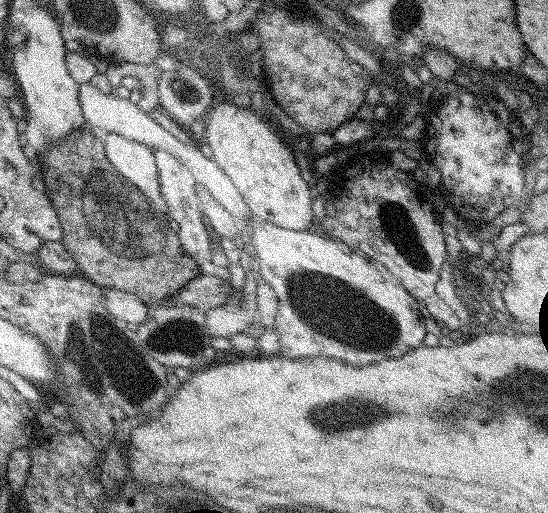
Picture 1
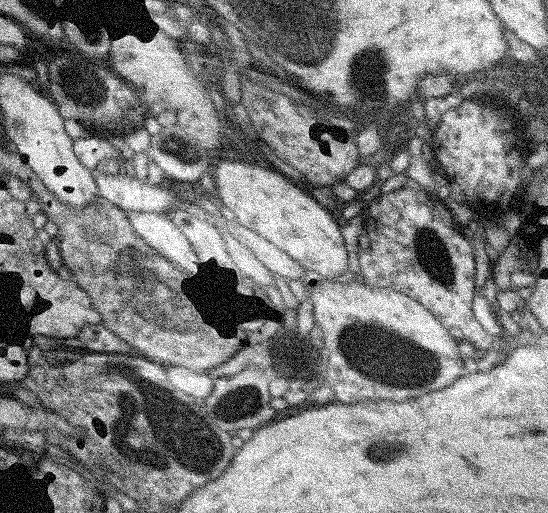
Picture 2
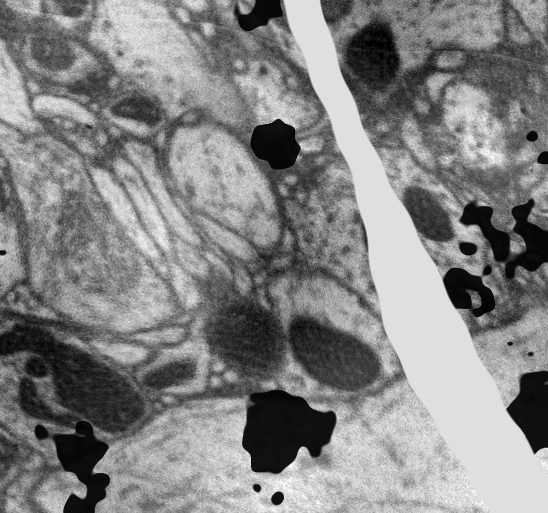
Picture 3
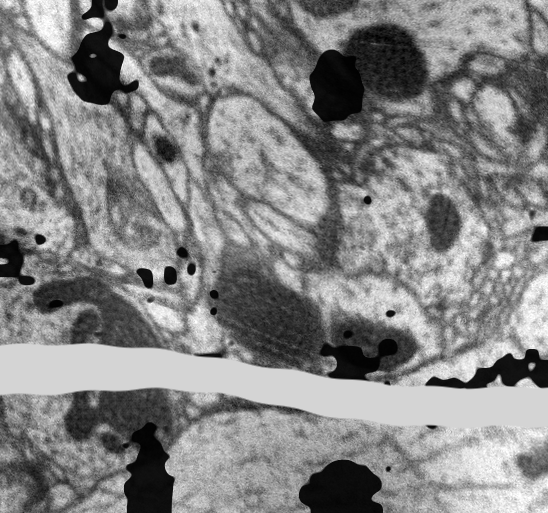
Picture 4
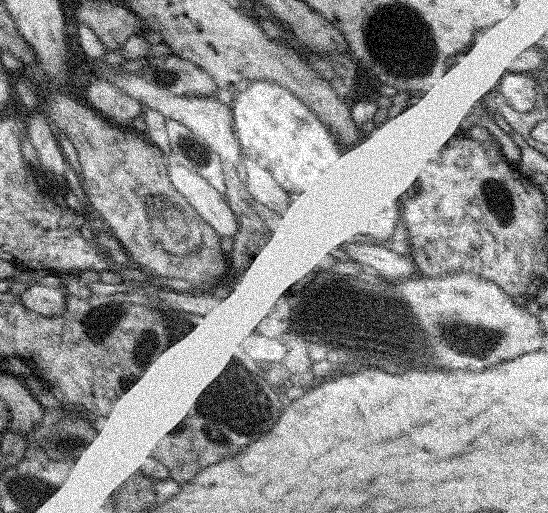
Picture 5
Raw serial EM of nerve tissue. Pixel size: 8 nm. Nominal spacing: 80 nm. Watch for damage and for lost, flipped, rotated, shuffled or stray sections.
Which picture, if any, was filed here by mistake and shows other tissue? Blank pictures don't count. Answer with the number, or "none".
none

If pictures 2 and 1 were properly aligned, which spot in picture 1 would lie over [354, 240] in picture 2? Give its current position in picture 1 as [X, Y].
[315, 198]

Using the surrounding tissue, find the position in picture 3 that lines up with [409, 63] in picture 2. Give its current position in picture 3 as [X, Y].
[419, 30]

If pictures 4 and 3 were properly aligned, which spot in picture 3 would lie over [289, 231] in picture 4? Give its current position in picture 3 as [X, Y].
[255, 254]

